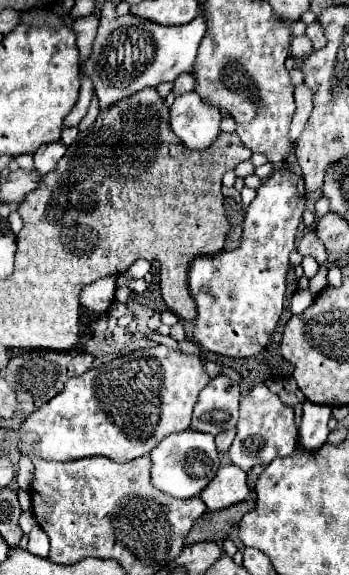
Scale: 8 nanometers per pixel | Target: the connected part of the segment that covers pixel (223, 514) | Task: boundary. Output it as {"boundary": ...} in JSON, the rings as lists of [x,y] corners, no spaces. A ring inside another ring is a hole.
{"boundary":[[[248,499],[248,501],[242,501],[240,505],[232,505],[228,509],[222,509],[222,511],[206,511],[204,517],[198,517],[196,519],[196,525],[192,527],[192,531],[188,533],[188,541],[186,543],[200,543],[200,541],[224,541],[230,533],[230,529],[234,525],[240,523],[240,519],[254,511],[256,509],[256,503],[254,499]]]}

